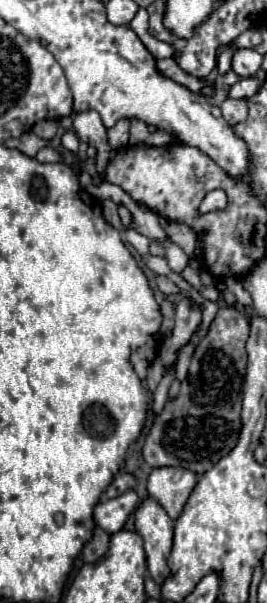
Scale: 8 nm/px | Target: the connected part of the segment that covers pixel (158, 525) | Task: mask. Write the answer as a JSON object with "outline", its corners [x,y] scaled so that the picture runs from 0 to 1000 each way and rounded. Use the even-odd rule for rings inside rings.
{"outline":[[[547,823],[502,846],[502,872],[539,896],[554,949],[584,968],[607,968],[637,952],[622,925],[644,909],[652,862],[577,826]]]}

